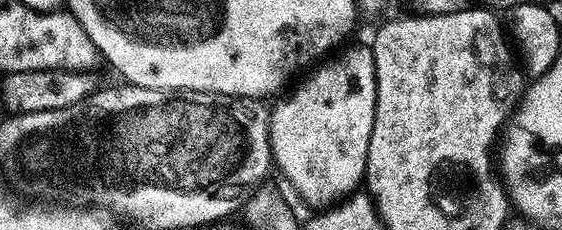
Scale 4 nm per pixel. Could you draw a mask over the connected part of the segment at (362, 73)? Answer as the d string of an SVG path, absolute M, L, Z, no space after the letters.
M355 45L352 49L346 49L342 50L344 53L336 61L327 59L318 67L312 68L298 82L300 85L284 101L277 102L275 109L273 105L269 113L271 156L274 168L280 169L287 176L288 183L309 204L319 205L315 207L330 206L356 192L367 171L367 148L369 135L373 131L375 96L377 95L375 54L368 46L366 49L363 45Z

